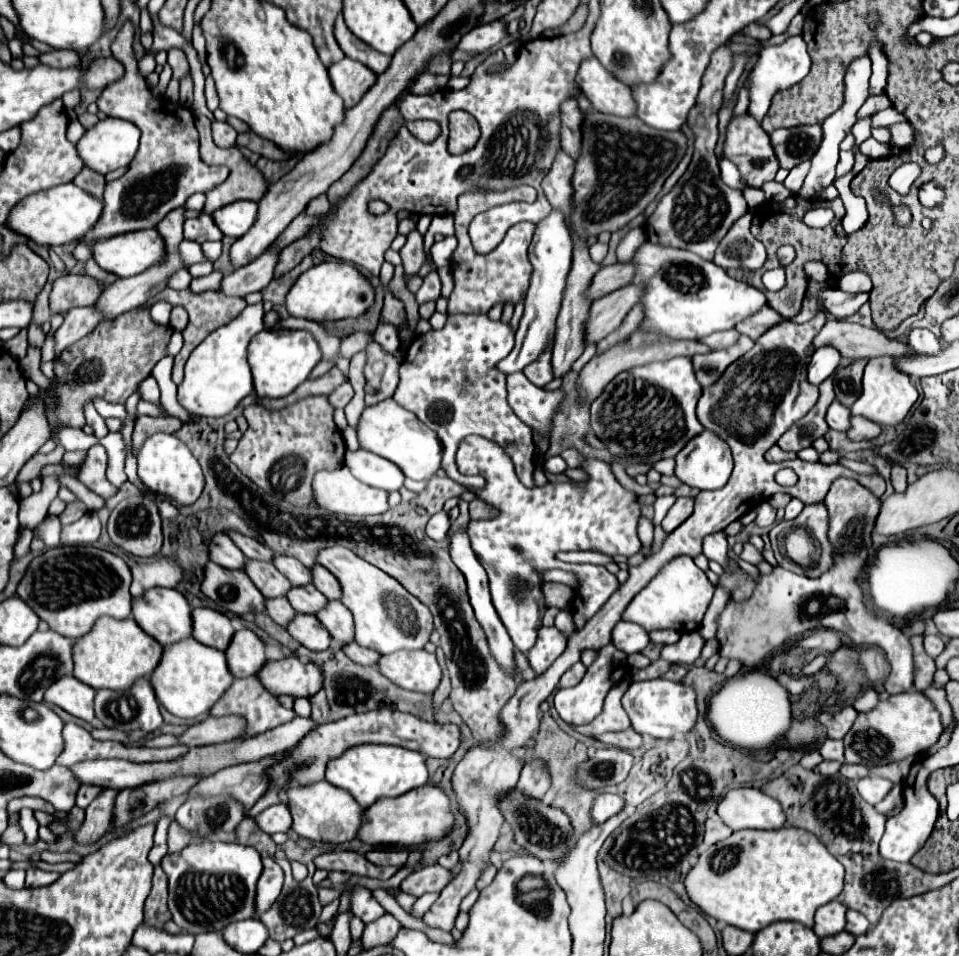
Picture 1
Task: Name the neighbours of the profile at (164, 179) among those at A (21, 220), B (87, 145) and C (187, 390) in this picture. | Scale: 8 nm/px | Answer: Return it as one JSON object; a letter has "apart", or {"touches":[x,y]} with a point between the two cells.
{"A":{"touches":[97,221]},"B":{"touches":[136,127]},"C":"apart"}

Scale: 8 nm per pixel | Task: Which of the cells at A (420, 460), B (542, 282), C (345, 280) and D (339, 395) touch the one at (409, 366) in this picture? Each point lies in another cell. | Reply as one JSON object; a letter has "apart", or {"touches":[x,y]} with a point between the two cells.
{"A":{"touches":[424,425]},"B":{"touches":[507,355]},"C":"apart","D":"apart"}

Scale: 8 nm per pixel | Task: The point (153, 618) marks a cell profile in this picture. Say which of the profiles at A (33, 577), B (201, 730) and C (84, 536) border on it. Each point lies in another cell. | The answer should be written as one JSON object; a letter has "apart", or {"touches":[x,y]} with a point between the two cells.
{"A":{"touches":[131,607]},"B":"apart","C":"apart"}

